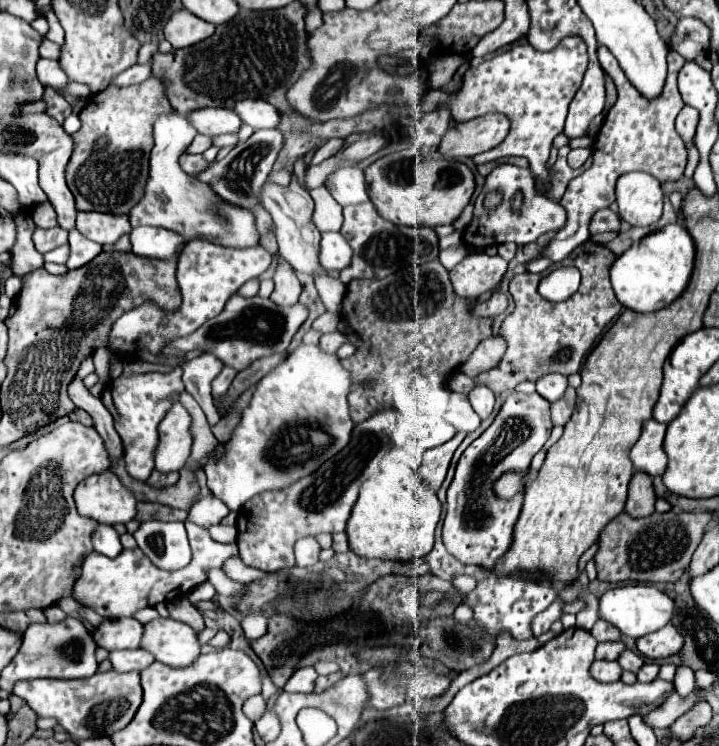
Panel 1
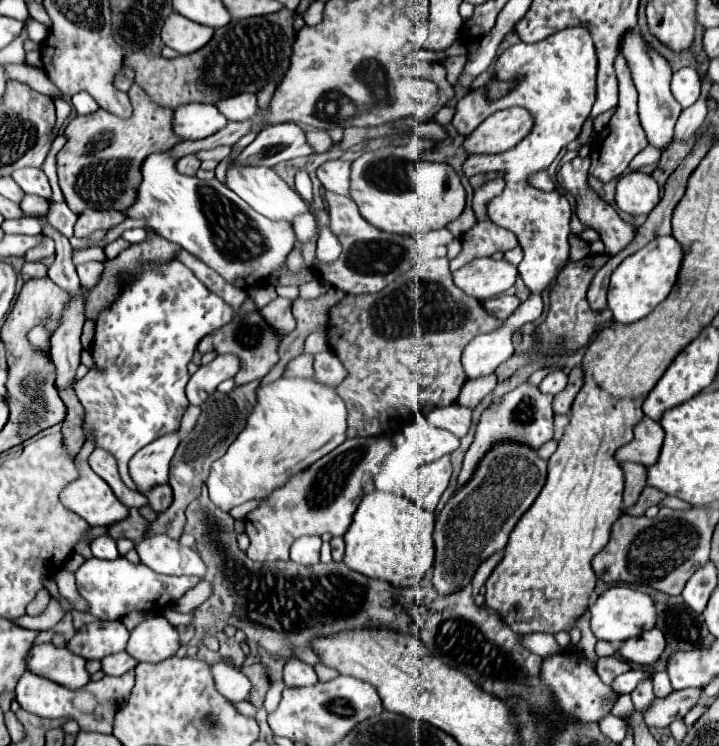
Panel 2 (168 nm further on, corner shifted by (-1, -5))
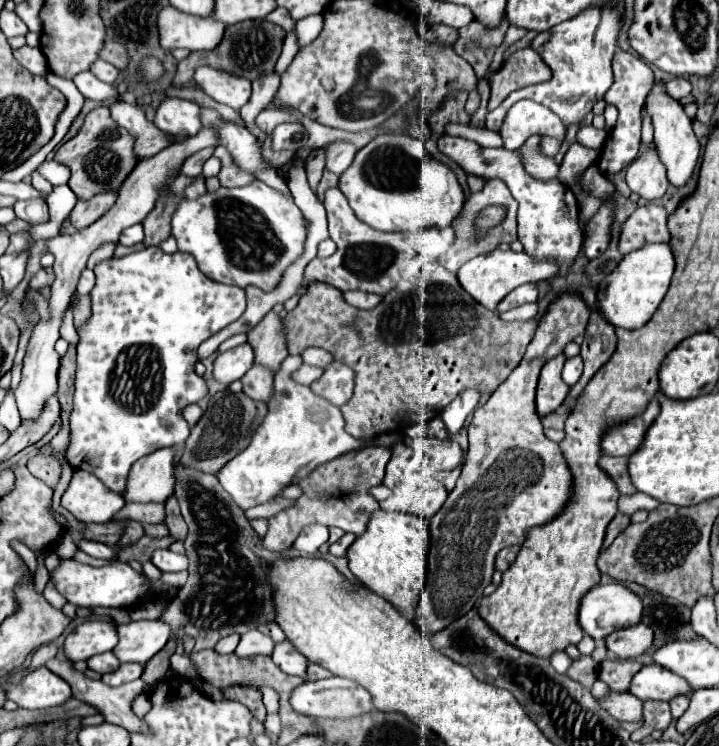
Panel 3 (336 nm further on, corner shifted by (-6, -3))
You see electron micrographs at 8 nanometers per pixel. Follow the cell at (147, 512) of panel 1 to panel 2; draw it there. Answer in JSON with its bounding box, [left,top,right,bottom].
[107,509,149,541]

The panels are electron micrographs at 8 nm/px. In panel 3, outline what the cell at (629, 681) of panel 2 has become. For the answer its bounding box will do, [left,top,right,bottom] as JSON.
[630,665,692,701]

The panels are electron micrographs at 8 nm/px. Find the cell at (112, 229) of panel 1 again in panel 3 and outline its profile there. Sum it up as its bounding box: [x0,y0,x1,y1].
[70,191,116,229]

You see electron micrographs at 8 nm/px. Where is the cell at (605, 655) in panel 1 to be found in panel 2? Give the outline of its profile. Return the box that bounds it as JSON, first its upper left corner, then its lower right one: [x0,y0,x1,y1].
[597,655,631,685]

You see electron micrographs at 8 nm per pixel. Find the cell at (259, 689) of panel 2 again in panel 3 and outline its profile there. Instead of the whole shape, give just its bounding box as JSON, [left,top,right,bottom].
[224,685,266,721]

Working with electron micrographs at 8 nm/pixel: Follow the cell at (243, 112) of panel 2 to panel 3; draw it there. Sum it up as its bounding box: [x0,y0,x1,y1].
[194,67,252,111]

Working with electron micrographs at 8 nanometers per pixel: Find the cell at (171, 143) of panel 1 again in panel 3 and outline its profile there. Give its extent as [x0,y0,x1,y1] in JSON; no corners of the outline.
[172,181,306,291]

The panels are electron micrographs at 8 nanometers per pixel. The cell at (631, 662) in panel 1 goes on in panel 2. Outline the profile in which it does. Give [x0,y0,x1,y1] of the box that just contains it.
[631,681,655,713]

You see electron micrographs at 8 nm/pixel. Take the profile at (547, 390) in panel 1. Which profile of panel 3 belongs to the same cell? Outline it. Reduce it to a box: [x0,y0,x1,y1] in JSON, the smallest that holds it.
[562,355,582,387]

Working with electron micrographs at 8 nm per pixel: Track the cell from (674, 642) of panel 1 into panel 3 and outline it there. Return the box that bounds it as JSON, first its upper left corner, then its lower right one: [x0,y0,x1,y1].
[606,623,654,659]

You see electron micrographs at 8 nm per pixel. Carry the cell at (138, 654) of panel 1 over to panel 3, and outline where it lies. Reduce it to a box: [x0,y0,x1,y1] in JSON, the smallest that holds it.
[88,651,120,675]

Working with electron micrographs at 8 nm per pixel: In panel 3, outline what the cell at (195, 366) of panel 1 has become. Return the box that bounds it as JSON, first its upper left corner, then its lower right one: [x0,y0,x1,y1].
[214,343,254,385]

